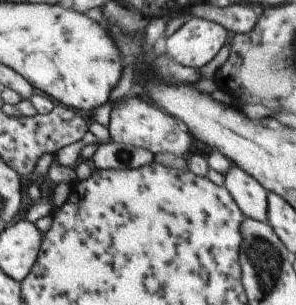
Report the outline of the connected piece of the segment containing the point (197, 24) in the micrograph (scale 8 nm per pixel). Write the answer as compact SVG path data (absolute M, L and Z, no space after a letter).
M191 16L187 22L182 25L169 37L166 42L166 52L177 64L184 67L205 66L220 48L225 47L225 36L227 30L223 25L208 21L199 17Z

